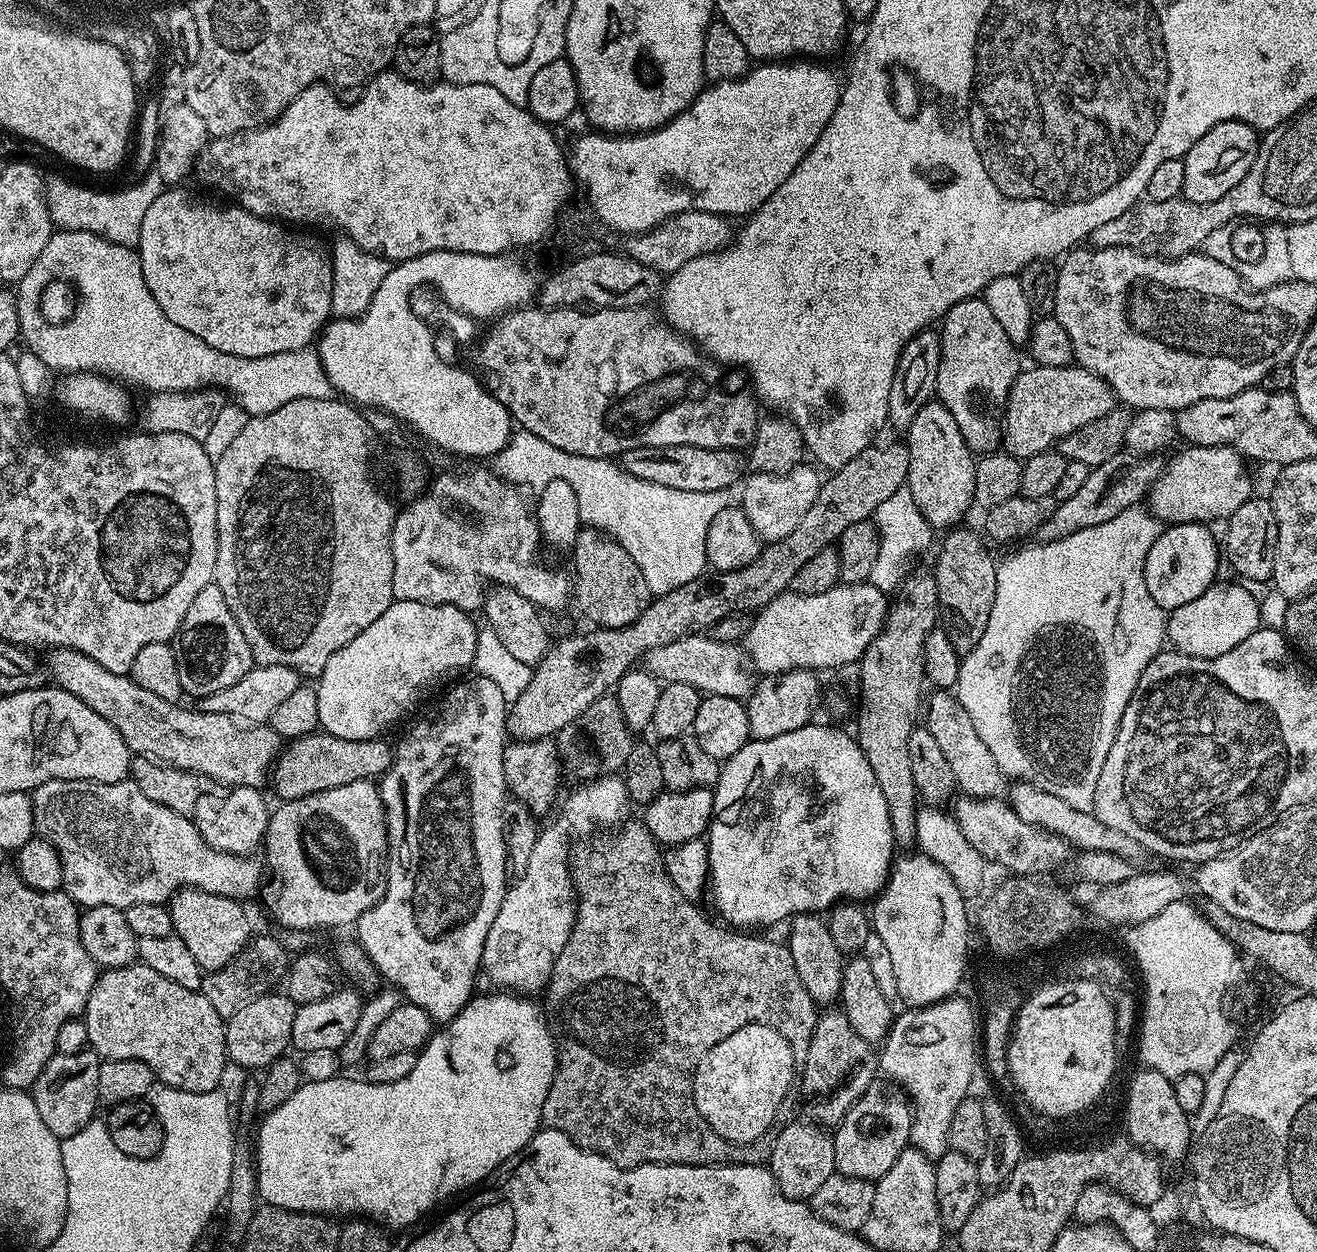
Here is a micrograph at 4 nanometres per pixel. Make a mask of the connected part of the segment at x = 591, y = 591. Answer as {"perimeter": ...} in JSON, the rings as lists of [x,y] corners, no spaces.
{"perimeter":[[[591,526],[581,527],[576,535],[576,543],[570,549],[572,555],[572,568],[574,573],[574,600],[580,603],[580,608],[593,621],[598,628],[625,628],[638,618],[642,618],[642,612],[646,606],[652,603],[654,597],[650,586],[646,586],[646,578],[642,578],[642,570],[638,570],[638,562],[622,550],[622,546],[606,532],[599,531]]]}

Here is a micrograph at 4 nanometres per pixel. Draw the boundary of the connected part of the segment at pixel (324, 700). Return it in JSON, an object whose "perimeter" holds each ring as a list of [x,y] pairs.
{"perimeter":[[[396,600],[376,619],[371,626],[366,626],[354,642],[342,646],[315,685],[318,694],[318,718],[320,728],[332,736],[352,740],[375,740],[383,737],[387,728],[392,728],[407,712],[412,712],[420,704],[420,699],[431,688],[436,688],[440,680],[451,672],[460,672],[472,668],[476,653],[476,634],[478,624],[473,617],[449,604],[423,604]]]}

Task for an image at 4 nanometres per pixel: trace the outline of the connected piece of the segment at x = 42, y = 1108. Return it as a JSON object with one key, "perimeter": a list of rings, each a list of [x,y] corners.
{"perimeter":[[[85,1050],[78,1054],[57,1054],[46,1062],[42,1074],[33,1082],[30,1094],[34,1098],[34,1106],[38,1106],[38,1115],[41,1116],[42,1122],[50,1130],[50,1134],[61,1138],[70,1134],[78,1134],[82,1126],[86,1126],[97,1115],[98,1109],[98,1070],[102,1063],[101,1057],[97,1056],[91,1050]]]}

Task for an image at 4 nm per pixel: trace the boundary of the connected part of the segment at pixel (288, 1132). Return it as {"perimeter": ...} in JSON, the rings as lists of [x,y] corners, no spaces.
{"perimeter":[[[507,990],[493,991],[493,996],[473,995],[467,1006],[454,1019],[443,1025],[444,1032],[433,1031],[428,1043],[420,1049],[414,1070],[398,1082],[373,1084],[366,1078],[361,1080],[327,1080],[326,1082],[304,1082],[282,1106],[263,1117],[260,1129],[254,1135],[257,1166],[257,1193],[264,1204],[285,1208],[287,1212],[315,1212],[329,1218],[371,1218],[385,1229],[408,1228],[416,1224],[435,1204],[463,1188],[475,1189],[495,1172],[499,1164],[518,1154],[536,1136],[542,1127],[542,1106],[546,1094],[554,1082],[556,1073],[556,1043],[541,1005],[532,998],[521,998]]]}

